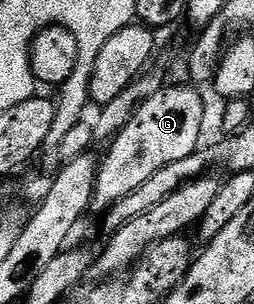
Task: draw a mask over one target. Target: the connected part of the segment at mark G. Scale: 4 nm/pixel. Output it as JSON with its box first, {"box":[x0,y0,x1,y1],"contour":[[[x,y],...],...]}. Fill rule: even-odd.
{"box":[92,86,203,213],"contour":[[[164,86],[135,111],[133,118],[110,141],[111,153],[99,160],[92,213],[106,213],[121,198],[133,194],[141,182],[149,182],[157,170],[165,170],[165,166],[173,166],[173,162],[181,162],[181,158],[189,158],[197,151],[203,136],[203,100],[191,88]]]}

